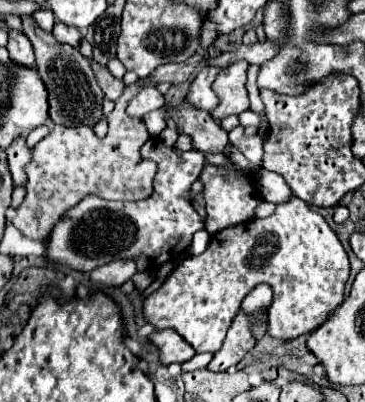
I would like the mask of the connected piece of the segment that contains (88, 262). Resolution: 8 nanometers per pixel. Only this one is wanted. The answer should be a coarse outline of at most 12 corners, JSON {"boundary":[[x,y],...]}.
{"boundary":[[150,137],[142,201],[84,197],[50,231],[48,261],[148,271],[204,229],[190,187],[204,155]]}

